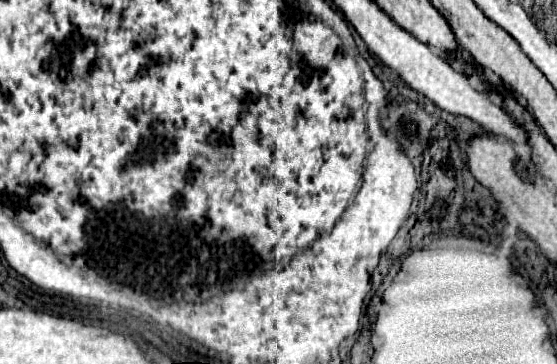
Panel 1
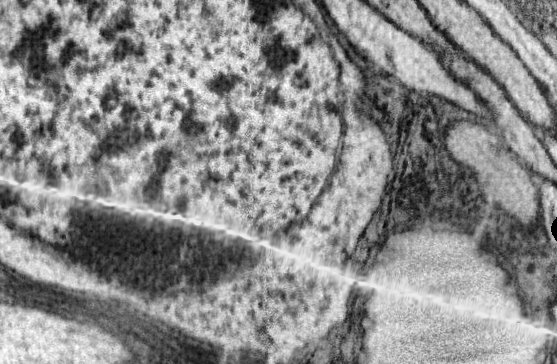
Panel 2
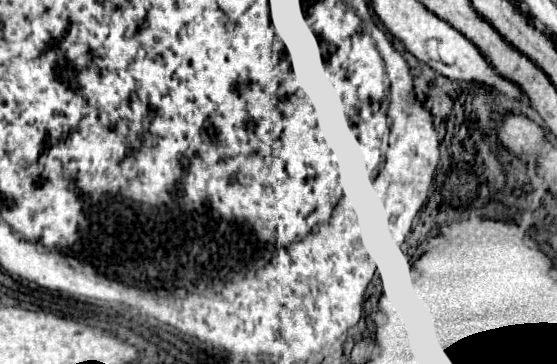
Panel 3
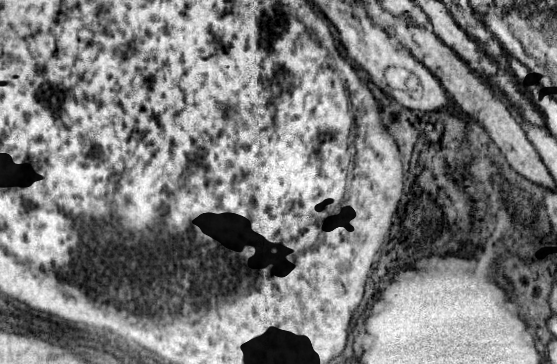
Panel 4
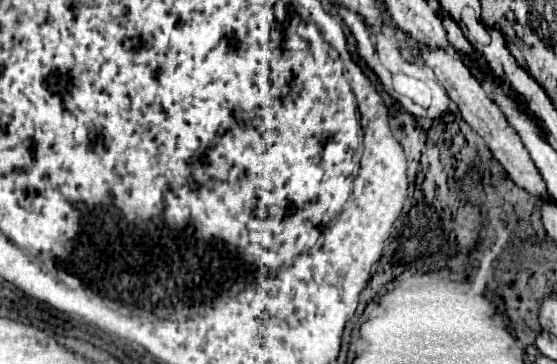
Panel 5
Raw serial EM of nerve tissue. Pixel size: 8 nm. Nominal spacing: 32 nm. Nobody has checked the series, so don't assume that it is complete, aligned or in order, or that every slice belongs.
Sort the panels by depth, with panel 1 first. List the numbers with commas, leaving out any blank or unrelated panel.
1, 2, 3, 4, 5

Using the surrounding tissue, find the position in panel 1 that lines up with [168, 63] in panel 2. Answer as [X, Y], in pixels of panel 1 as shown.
[196, 77]

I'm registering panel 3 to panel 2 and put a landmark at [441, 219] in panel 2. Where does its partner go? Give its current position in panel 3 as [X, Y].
[489, 209]

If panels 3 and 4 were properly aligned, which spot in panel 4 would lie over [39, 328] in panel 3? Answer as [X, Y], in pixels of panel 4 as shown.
[27, 350]

